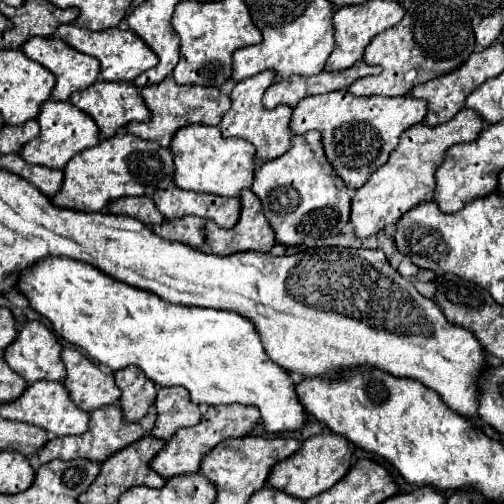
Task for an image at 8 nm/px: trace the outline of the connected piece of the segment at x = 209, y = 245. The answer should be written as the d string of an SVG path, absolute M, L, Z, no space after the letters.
M244 189L240 193L240 219L238 225L232 229L220 229L212 221L206 221L206 249L216 255L228 255L238 251L262 251L268 253L274 241L274 231L264 219L260 199L250 191Z

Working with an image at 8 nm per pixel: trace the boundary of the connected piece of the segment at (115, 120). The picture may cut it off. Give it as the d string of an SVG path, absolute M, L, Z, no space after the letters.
M98 81L98 83L90 85L88 89L72 93L70 103L94 119L94 123L98 125L98 131L100 131L100 139L112 137L118 129L122 129L130 121L148 121L148 115L150 115L144 105L144 99L140 97L138 87L132 83Z

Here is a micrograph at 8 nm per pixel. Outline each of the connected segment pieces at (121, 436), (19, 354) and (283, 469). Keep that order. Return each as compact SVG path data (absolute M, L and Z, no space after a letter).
M106 405L100 407L96 411L90 413L90 425L88 431L82 435L70 435L70 437L52 437L38 453L34 453L30 457L30 465L34 469L38 469L40 465L52 461L52 459L88 459L88 461L104 461L108 455L112 455L114 451L138 441L140 437L144 437L156 421L156 413L148 413L144 419L140 419L138 423L124 423L122 421L122 413L118 405Z
M28 321L18 331L16 339L10 343L8 349L4 349L4 361L12 371L16 371L20 377L26 379L26 383L36 383L40 379L48 381L62 381L66 375L64 363L60 359L60 343L56 335L42 323L42 321Z
M314 435L308 437L302 443L302 449L292 453L292 457L286 457L284 461L278 461L272 467L272 473L268 475L268 487L280 489L292 497L298 497L302 501L322 493L324 489L330 489L344 473L350 469L350 459L352 459L352 447L348 445L346 437L342 435Z

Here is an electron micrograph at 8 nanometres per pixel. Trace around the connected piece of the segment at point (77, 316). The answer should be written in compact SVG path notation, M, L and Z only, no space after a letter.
M48 257L38 261L22 273L18 287L20 293L24 293L30 301L32 309L50 319L54 331L62 339L84 349L96 363L108 365L112 371L136 365L146 373L148 379L162 387L186 387L196 405L250 403L260 409L260 421L266 433L296 431L306 425L306 411L296 397L296 385L292 377L288 371L280 369L280 365L268 361L268 353L264 353L260 335L254 331L252 323L238 313L172 305L154 293L116 281L88 263L66 257Z

